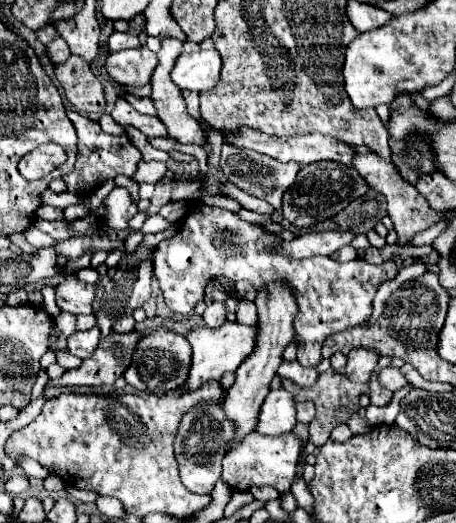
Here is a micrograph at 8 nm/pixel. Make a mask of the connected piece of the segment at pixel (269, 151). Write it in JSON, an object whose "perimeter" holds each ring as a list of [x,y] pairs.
{"perimeter":[[[239,128],[235,134],[223,134],[225,142],[235,144],[239,148],[247,148],[247,150],[255,150],[259,154],[271,156],[279,162],[295,162],[299,166],[307,166],[311,162],[319,162],[319,160],[333,160],[333,162],[341,162],[351,166],[351,160],[355,158],[357,150],[341,140],[335,140],[333,136],[323,136],[323,134],[303,134],[303,136],[269,136],[263,132],[253,132],[247,128]]]}

